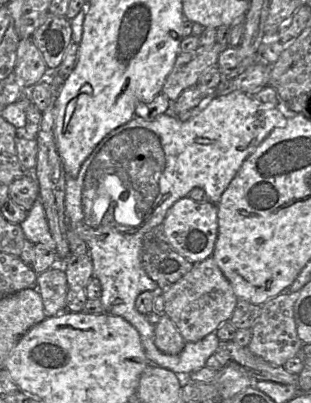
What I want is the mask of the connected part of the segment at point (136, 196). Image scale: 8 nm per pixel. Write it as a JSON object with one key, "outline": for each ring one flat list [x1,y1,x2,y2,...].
{"outline":[[226,90,219,94,213,94,206,102,204,102,204,104,200,108,192,110,197,110,196,114,192,119,186,122,181,122,178,117,170,111,157,116,153,121,146,121,140,117,135,116,128,123,117,127,109,134,107,134,103,138,103,140,95,147,93,152,82,164,78,175,75,178,67,178,65,188,65,210,68,217,68,228,71,227,88,246,88,254,93,264,93,277,96,277,101,284,100,300,104,312,110,315,120,316,124,318,127,322,129,322,137,329,140,334,145,353,150,363,156,364,159,367,168,368,181,377,187,376,192,372,205,367,207,359,215,353,220,340,217,337,216,333,212,332,197,342,186,342,183,350,176,355,166,354,157,348,154,342,155,325,148,322,145,316,139,313,135,307,135,300,140,293,144,291,157,292,158,290,161,290,158,287,158,284,146,274,141,264,141,249,144,243,144,238,149,232,158,229,162,225,168,213,168,210,176,201,188,196,189,192,196,187,199,187,205,191,210,202,218,204,223,192,231,182,232,178,238,171,243,161,251,153,254,152,254,150,260,145,260,143,275,128,281,126,286,121,286,114,284,112,284,109,281,107,281,103,278,106,263,105,262,103,256,101,252,96,237,90]]}

